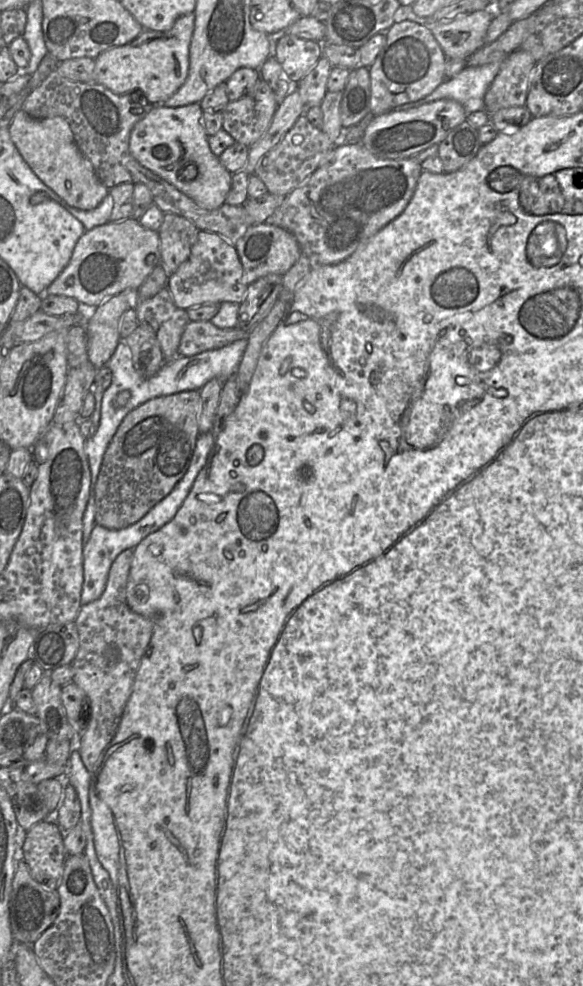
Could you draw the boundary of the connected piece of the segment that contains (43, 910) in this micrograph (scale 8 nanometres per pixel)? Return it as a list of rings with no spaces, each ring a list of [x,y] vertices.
[[[18,860],[9,897],[9,920],[15,942],[34,944],[34,942],[49,928],[58,916],[60,899],[56,890],[44,888],[33,879],[27,865]]]

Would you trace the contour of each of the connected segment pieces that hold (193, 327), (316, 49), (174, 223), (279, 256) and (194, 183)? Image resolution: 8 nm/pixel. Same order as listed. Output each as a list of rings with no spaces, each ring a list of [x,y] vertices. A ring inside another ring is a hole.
[[[190,321],[181,336],[178,352],[184,357],[225,347],[235,341],[248,339],[249,332],[240,327],[220,329],[210,321]]]
[[[281,33],[277,38],[274,57],[292,84],[297,84],[305,77],[322,55],[323,42],[302,39],[288,33]]]
[[[164,213],[158,235],[160,238],[160,265],[168,277],[189,258],[198,232],[199,229],[183,216]]]
[[[269,222],[250,226],[236,242],[235,248],[243,266],[244,283],[248,286],[268,274],[284,276],[301,255],[296,238],[289,231]]]
[[[199,103],[179,107],[153,105],[131,130],[129,149],[133,157],[206,210],[222,206],[232,185],[230,173],[211,151]]]

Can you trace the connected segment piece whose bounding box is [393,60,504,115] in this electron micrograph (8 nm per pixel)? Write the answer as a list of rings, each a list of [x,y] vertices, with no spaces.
[[[504,60],[483,66],[466,67],[454,77],[445,79],[426,97],[395,107],[393,110],[408,110],[441,99],[459,102],[466,114],[485,110],[484,96],[497,76]]]

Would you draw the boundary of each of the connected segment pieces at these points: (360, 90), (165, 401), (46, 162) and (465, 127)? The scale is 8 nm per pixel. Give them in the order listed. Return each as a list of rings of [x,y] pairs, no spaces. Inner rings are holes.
[[[357,66],[350,70],[348,81],[342,91],[340,105],[340,121],[343,128],[358,124],[364,118],[371,118],[370,114],[370,74],[369,67]]]
[[[200,391],[153,398],[126,415],[104,454],[95,486],[96,524],[124,529],[164,499],[188,470],[199,432]]]
[[[20,109],[8,128],[13,143],[32,171],[71,207],[92,210],[109,193],[110,189],[99,179],[91,162],[78,149],[65,118],[35,119]]]
[[[467,120],[459,124],[438,144],[438,156],[444,172],[461,169],[477,155],[481,147],[478,130]]]

